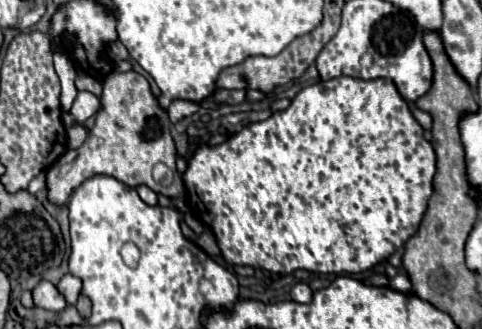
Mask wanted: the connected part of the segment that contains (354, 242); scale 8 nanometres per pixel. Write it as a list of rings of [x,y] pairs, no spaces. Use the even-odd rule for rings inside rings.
[[[350,76],[332,78],[328,82],[318,82],[314,86],[304,88],[296,94],[292,104],[284,112],[274,112],[264,122],[254,122],[246,126],[242,132],[234,134],[220,146],[200,146],[192,156],[186,172],[184,184],[188,188],[188,202],[196,208],[196,216],[214,232],[222,256],[228,264],[240,266],[258,266],[278,274],[290,274],[298,268],[318,272],[318,274],[358,274],[364,272],[378,262],[390,258],[400,246],[406,244],[408,236],[412,236],[426,212],[428,198],[432,194],[432,178],[436,172],[436,156],[430,142],[424,140],[422,128],[416,118],[410,114],[406,100],[396,92],[392,80],[356,80]]]

